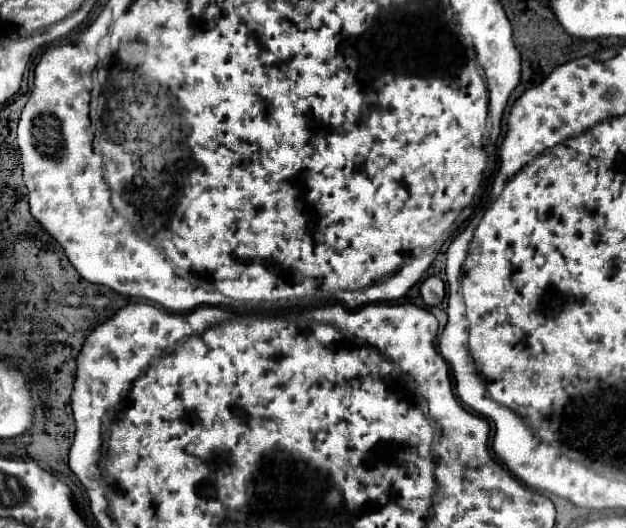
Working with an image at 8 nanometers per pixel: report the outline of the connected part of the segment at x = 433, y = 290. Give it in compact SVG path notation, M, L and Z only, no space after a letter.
M432 275L428 279L424 279L422 287L420 287L422 299L426 305L438 305L444 299L444 283L440 277Z

